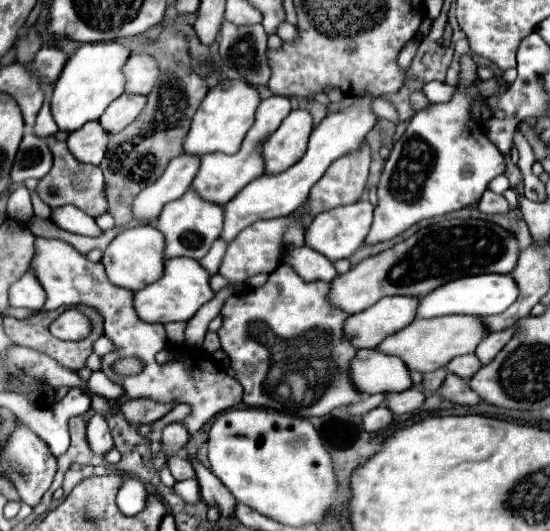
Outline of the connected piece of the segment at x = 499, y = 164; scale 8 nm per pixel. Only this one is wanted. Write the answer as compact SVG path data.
M464 56L462 58L462 80L458 84L456 98L446 104L430 104L428 110L418 112L410 122L402 138L396 140L380 176L378 184L378 206L374 208L374 222L370 228L370 234L366 238L366 244L376 244L384 240L392 240L398 234L402 234L406 228L414 226L416 222L424 218L434 218L434 216L444 216L448 212L466 208L474 202L480 200L484 194L488 182L502 174L506 170L506 160L504 154L486 138L484 126L476 120L472 120L468 108L470 100L478 94L474 82L478 80L476 76L476 66L472 58Z

